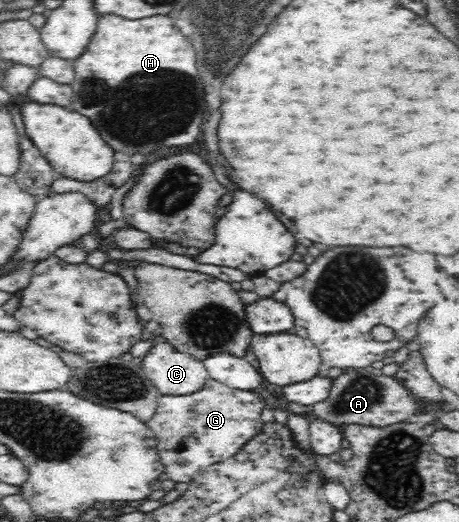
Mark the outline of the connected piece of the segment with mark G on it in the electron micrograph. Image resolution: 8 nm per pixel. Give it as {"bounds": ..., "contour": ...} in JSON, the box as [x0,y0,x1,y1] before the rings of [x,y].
{"bounds":[148,378,268,483],"contour":[[[209,378],[200,391],[190,395],[158,396],[154,417],[152,421],[148,421],[148,427],[154,431],[154,437],[158,441],[158,454],[168,479],[178,483],[192,481],[192,477],[200,470],[236,456],[264,430],[266,424],[262,415],[268,408],[268,402],[259,392],[230,389],[212,378]]]}

